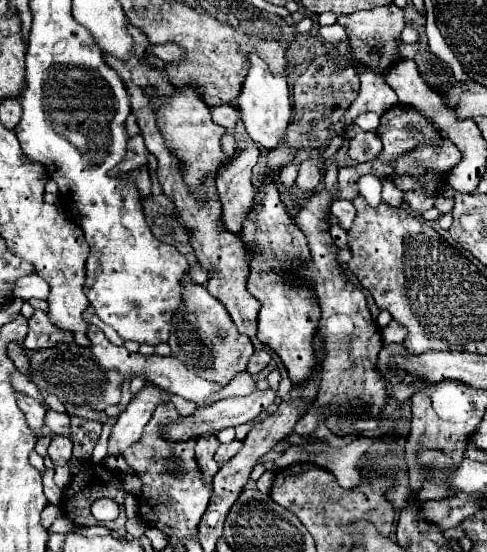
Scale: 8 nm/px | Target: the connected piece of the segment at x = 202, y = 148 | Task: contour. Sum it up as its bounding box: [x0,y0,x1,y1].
[151,87,231,203]

